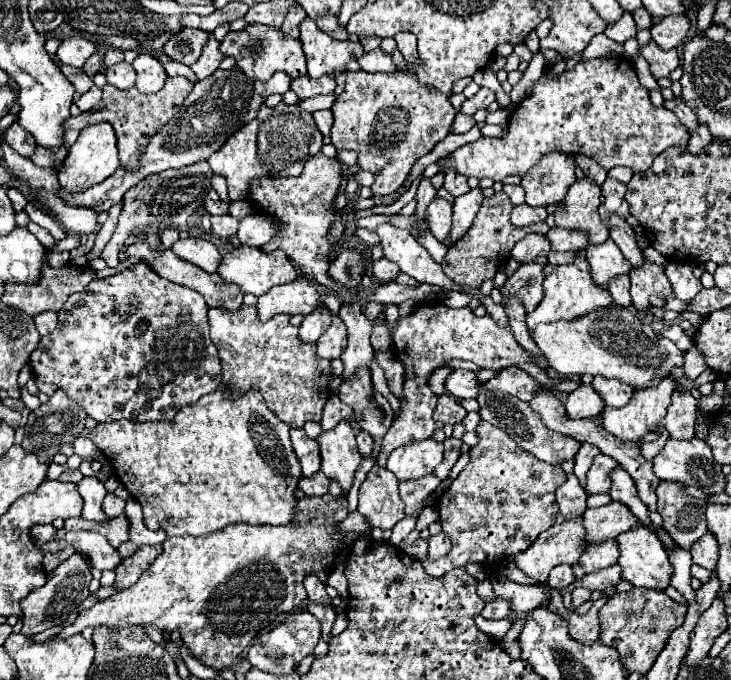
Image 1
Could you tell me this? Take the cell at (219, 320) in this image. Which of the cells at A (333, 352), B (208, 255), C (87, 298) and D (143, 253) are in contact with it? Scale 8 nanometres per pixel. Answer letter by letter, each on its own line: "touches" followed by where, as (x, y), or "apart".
A: touches (319, 356)
B: apart
C: touches (214, 345)
D: touches (225, 308)

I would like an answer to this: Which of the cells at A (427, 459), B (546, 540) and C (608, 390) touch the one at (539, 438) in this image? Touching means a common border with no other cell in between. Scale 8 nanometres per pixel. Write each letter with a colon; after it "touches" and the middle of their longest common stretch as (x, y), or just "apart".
A: apart
B: apart
C: apart

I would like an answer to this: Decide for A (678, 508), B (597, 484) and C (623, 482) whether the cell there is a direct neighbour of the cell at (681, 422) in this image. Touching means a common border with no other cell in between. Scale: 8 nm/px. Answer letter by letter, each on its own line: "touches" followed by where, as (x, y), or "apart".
A: apart
B: apart
C: apart

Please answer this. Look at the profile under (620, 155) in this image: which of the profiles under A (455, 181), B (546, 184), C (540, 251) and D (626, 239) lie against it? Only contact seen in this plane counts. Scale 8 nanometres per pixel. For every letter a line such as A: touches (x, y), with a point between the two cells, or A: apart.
A: touches (456, 171)
B: touches (543, 156)
C: apart
D: apart

